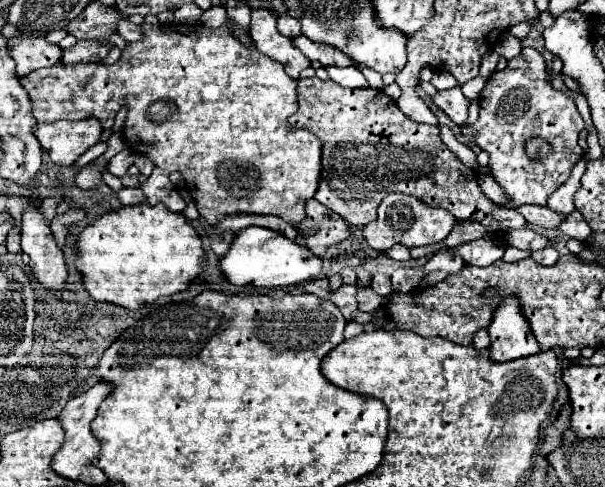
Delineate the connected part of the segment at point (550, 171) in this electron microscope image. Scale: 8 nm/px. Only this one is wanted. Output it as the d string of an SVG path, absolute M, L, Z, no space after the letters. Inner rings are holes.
M523 48L519 56L509 60L507 68L501 72L493 72L489 80L485 82L479 98L479 120L475 124L467 124L461 128L461 134L467 138L467 142L479 146L491 156L491 174L495 182L503 188L503 192L509 196L509 202L503 208L517 208L523 204L537 204L545 206L547 198L565 182L573 168L583 156L584 151L578 144L579 132L585 128L575 102L555 90L549 82L549 72L545 66L543 56L533 48ZM531 138L543 138L551 146L551 154L545 158L529 158L525 154L525 144Z

